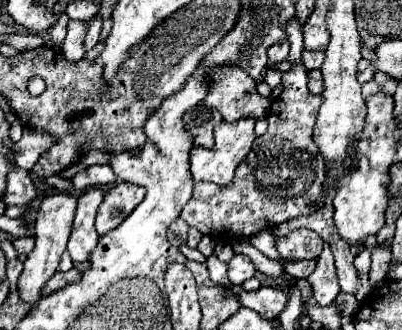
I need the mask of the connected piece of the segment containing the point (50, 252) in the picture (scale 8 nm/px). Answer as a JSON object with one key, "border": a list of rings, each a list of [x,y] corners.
{"border":[[[53,193],[45,197],[43,203],[39,205],[39,213],[35,219],[35,249],[29,253],[23,273],[19,275],[19,281],[17,281],[19,299],[27,303],[31,309],[39,303],[41,289],[45,287],[45,283],[53,277],[53,273],[59,267],[59,259],[67,247],[67,237],[71,231],[73,215],[75,215],[75,205],[77,205],[77,199],[71,193]]]}

